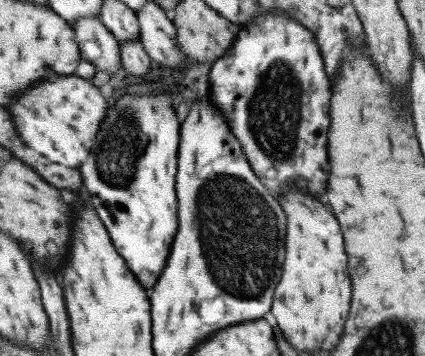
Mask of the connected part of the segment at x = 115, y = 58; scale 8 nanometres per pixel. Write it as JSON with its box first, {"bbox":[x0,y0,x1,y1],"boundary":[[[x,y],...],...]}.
{"bbox":[73,16,123,75],"boundary":[[[98,16],[78,18],[73,28],[81,57],[92,63],[96,70],[107,71],[111,75],[123,67],[122,43]]]}

